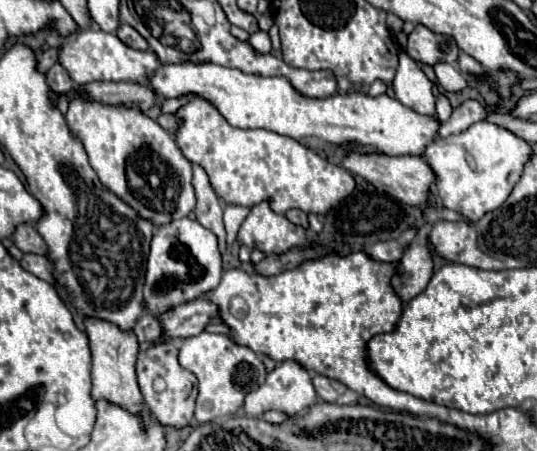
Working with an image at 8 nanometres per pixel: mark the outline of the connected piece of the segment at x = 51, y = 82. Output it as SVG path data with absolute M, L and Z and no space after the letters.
M58 62L49 69L46 80L50 89L59 95L57 107L63 114L66 114L69 105L67 93L74 87L75 83Z

